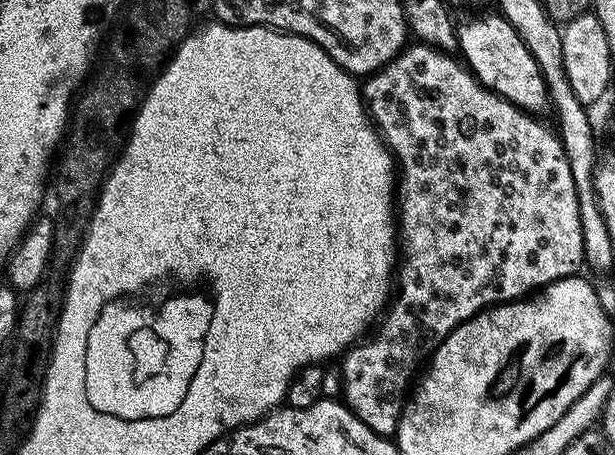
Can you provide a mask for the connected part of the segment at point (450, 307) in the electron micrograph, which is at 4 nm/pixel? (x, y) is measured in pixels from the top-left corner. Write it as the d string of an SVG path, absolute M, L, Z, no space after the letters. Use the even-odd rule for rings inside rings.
M424 43L413 44L402 49L392 61L372 74L365 85L365 101L369 104L370 115L373 116L372 124L399 166L399 180L395 185L395 217L399 222L399 268L395 273L395 292L376 328L364 339L350 345L340 358L342 361L339 361L344 404L348 405L364 425L371 427L371 431L387 438L396 434L415 374L422 368L423 362L432 357L434 351L444 343L452 329L459 327L464 321L470 321L482 309L524 298L534 291L544 289L553 281L574 276L580 270L577 268L582 268L585 259L583 223L579 219L579 195L575 191L575 179L571 179L571 163L567 163L567 155L563 151L563 143L556 128L552 124L544 125L537 121L541 119L534 114L505 101L492 89L485 88L456 56L453 58L448 52Z

